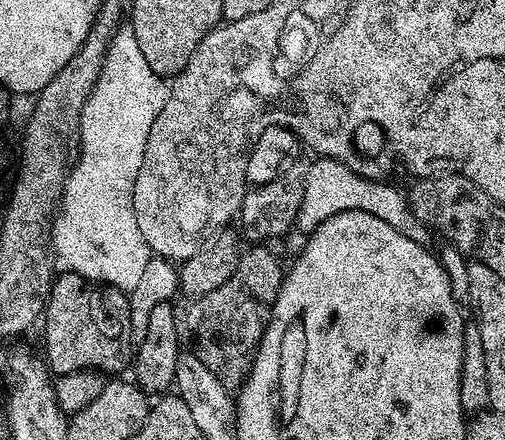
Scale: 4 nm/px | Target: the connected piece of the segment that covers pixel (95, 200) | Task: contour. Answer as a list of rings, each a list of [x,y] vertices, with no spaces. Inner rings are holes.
[[[119,29],[104,56],[98,85],[92,88],[80,111],[80,118],[86,125],[86,135],[82,138],[82,151],[79,154],[77,151],[76,161],[69,167],[66,188],[62,191],[62,201],[52,223],[52,253],[59,271],[79,274],[90,282],[113,286],[123,292],[136,288],[140,275],[144,273],[144,268],[148,268],[152,257],[136,224],[136,176],[144,160],[148,134],[152,131],[152,124],[156,124],[156,116],[160,116],[167,93],[167,83],[156,72],[152,72],[148,60],[144,60],[144,52],[140,52],[140,44],[136,44],[133,29]]]

